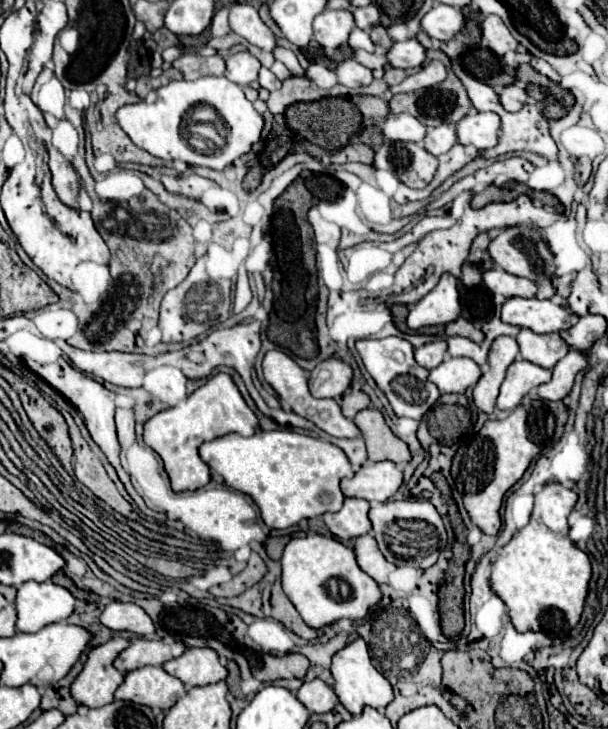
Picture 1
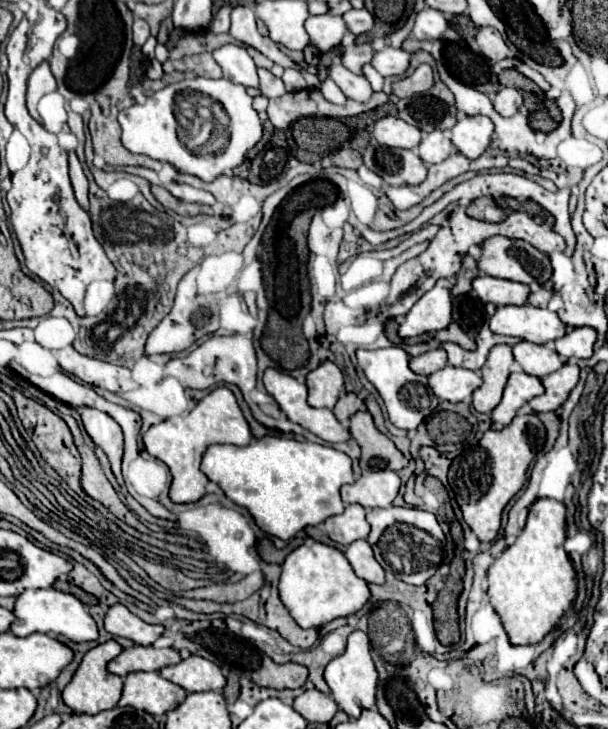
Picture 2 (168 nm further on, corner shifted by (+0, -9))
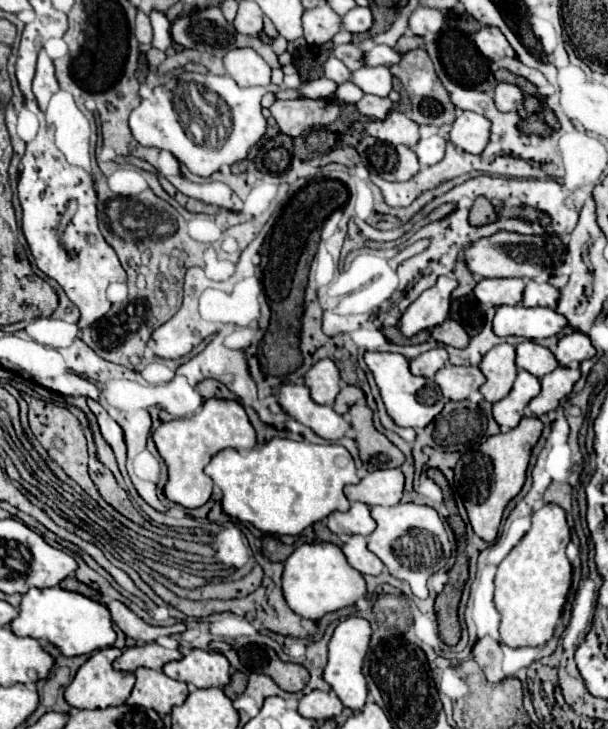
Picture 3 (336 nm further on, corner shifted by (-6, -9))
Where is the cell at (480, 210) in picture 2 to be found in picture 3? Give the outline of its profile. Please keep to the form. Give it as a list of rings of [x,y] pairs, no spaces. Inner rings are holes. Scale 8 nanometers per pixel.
[[[480,196],[470,210],[470,224],[472,226],[484,226],[484,224],[490,224],[490,222],[496,222],[496,220],[498,220],[498,214],[496,214],[494,206],[490,204],[488,198]]]

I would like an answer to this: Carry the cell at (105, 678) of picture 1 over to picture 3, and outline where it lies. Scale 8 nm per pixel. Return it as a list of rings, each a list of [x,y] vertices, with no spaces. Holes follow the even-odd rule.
[[[104,648],[104,650],[96,650],[76,672],[72,684],[66,688],[64,698],[70,706],[74,708],[86,708],[86,710],[94,710],[94,708],[108,708],[108,706],[120,706],[126,702],[126,698],[132,692],[134,686],[134,674],[130,672],[118,672],[112,668],[112,662],[122,654],[122,650],[118,648]]]

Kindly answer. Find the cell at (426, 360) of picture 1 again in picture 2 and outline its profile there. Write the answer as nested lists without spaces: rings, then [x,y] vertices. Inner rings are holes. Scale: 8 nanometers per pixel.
[[[436,348],[436,350],[424,352],[416,358],[410,358],[410,370],[416,372],[416,374],[422,374],[422,376],[430,376],[436,370],[444,368],[446,364],[448,364],[446,362],[446,352],[442,348]]]

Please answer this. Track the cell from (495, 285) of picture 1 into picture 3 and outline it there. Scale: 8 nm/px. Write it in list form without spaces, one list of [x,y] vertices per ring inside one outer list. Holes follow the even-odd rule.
[[[482,278],[476,288],[474,294],[482,304],[490,304],[490,306],[514,306],[522,302],[522,294],[524,294],[524,282],[520,278]]]

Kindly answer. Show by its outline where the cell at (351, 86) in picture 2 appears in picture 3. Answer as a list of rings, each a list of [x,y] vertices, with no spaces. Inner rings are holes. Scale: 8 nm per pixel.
[[[330,54],[330,58],[324,64],[324,76],[336,82],[336,84],[342,84],[342,82],[350,80],[350,70],[344,66],[344,62],[340,62],[338,58],[334,58]]]

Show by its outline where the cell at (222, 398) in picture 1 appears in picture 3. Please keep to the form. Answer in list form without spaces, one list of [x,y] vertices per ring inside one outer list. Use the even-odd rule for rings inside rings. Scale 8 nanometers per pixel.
[[[224,398],[206,400],[200,412],[192,418],[184,418],[184,420],[176,418],[162,424],[160,428],[154,430],[152,438],[160,456],[168,466],[168,484],[164,488],[164,494],[168,500],[184,508],[200,508],[210,500],[214,482],[204,474],[204,466],[210,462],[210,458],[216,452],[224,448],[250,450],[256,444],[256,432],[242,404]]]

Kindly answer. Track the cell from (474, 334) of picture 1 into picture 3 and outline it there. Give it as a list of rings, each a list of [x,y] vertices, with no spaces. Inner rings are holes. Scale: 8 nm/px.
[[[450,318],[444,324],[432,328],[432,336],[438,342],[454,346],[454,348],[466,348],[470,342],[470,336],[466,334],[466,330],[456,320],[450,320]]]

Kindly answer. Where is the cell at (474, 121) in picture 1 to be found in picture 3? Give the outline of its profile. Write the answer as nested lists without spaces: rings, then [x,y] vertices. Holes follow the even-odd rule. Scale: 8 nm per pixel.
[[[460,112],[452,124],[450,142],[468,154],[482,154],[490,142],[490,120],[476,112]]]

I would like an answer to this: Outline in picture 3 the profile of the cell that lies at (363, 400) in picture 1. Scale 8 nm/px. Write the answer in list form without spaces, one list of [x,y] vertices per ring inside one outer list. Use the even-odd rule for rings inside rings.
[[[342,386],[340,394],[336,396],[336,402],[334,402],[334,410],[338,414],[346,414],[350,410],[350,406],[354,406],[358,400],[364,398],[364,392],[358,388],[358,386]]]

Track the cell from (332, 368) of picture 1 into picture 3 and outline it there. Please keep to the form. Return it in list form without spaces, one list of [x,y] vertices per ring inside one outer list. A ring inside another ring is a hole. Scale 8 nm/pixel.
[[[324,358],[318,364],[314,364],[306,372],[304,380],[306,380],[306,386],[310,388],[314,402],[326,404],[326,406],[334,404],[340,392],[340,372],[332,360]]]

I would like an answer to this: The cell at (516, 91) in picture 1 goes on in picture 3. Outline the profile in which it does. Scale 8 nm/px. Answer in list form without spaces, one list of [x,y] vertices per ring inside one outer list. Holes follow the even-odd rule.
[[[500,82],[494,90],[494,102],[496,102],[498,110],[502,110],[502,112],[518,110],[518,106],[522,104],[522,90],[514,84]]]

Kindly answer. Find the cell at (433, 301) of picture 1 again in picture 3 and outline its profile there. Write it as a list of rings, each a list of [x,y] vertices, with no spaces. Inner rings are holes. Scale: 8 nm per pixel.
[[[440,276],[436,286],[424,290],[404,312],[398,328],[404,336],[414,336],[422,330],[440,326],[450,312],[450,294],[458,286],[454,276]]]

